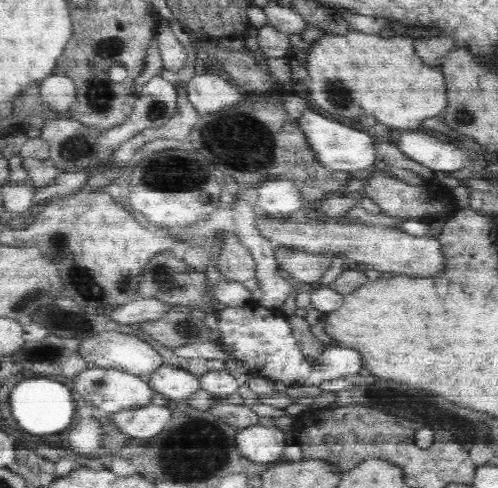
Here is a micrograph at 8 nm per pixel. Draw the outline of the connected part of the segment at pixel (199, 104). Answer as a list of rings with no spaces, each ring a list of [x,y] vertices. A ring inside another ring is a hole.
[[[206,69],[187,82],[187,97],[198,115],[216,113],[242,98],[242,90],[228,79]]]

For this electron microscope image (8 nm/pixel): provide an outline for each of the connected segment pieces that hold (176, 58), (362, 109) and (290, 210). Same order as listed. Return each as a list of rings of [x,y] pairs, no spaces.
[[[160,18],[155,32],[156,38],[161,42],[159,50],[161,59],[163,60],[163,68],[178,73],[179,70],[182,70],[186,66],[186,49],[172,33],[172,29],[168,25],[168,20]]]
[[[362,32],[324,36],[308,49],[305,67],[309,74],[306,96],[310,96],[309,100],[316,104],[324,116],[338,122],[357,120],[360,116],[374,116],[378,124],[391,129],[420,130],[426,118],[438,116],[446,108],[446,85],[441,67],[424,66],[412,44],[394,46],[394,38],[380,38]]]
[[[284,178],[266,180],[258,183],[256,192],[258,192],[256,204],[272,216],[290,217],[304,212],[302,194],[296,190],[294,182],[290,180]]]

